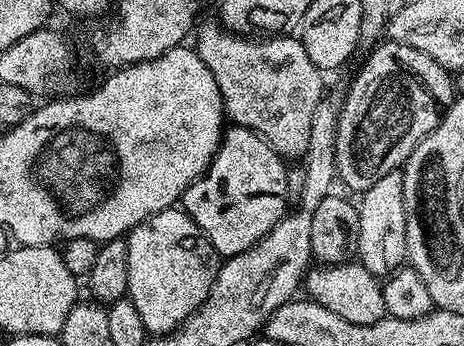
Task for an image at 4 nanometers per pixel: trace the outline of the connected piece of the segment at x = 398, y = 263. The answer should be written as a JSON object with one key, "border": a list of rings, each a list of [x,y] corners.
{"border":[[[402,172],[382,175],[374,187],[370,187],[359,198],[358,247],[355,256],[359,264],[366,267],[377,279],[387,279],[405,264],[408,256],[406,247],[406,213],[402,203]]]}

